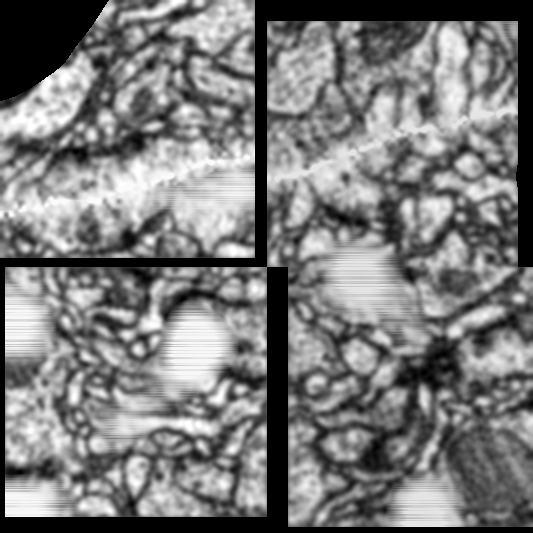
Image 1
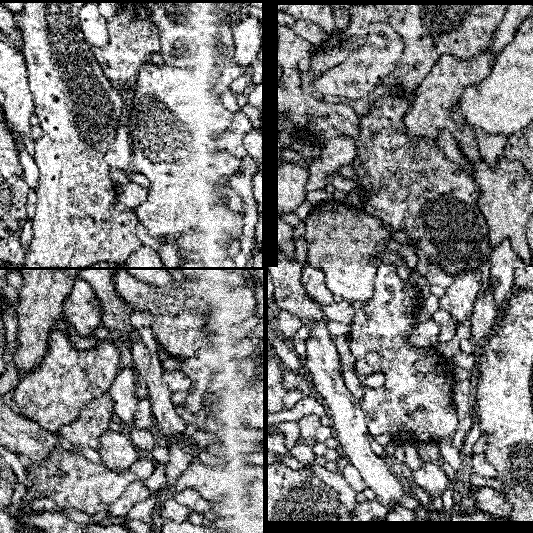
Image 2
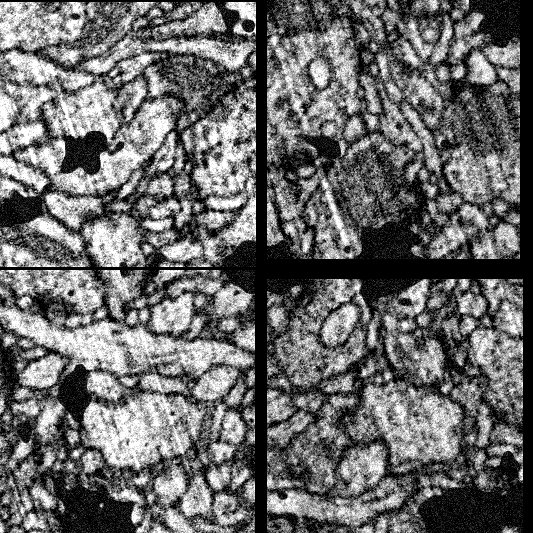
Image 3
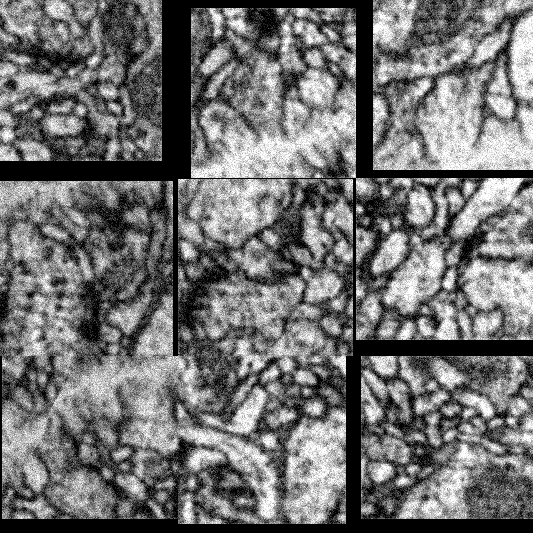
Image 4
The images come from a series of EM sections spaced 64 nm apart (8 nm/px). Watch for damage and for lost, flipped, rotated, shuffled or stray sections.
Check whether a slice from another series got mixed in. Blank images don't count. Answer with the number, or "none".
none

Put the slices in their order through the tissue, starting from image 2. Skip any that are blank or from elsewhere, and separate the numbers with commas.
2, 1, 4, 3

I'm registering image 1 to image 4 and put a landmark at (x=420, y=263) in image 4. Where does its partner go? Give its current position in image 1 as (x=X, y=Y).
(x=407, y=204)

